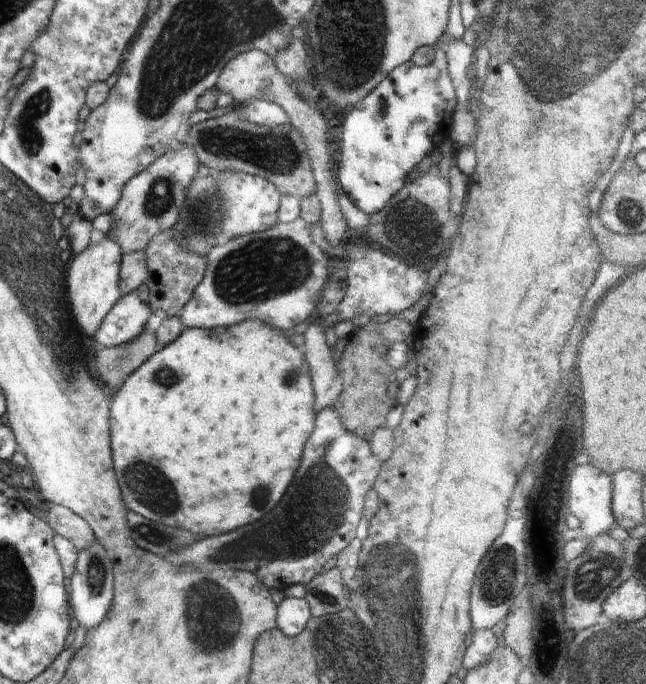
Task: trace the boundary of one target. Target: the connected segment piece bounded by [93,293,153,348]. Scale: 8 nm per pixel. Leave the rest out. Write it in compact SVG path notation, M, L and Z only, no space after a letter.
M136 294L123 295L108 311L93 340L104 348L135 339L137 334L146 329L146 321L152 312L151 306Z

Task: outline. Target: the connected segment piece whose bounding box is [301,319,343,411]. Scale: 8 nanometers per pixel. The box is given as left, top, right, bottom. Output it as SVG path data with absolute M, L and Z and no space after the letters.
M320 319L311 323L304 334L305 343L301 347L311 370L316 411L336 404L343 391L343 380L332 355L334 347L328 345L321 323Z

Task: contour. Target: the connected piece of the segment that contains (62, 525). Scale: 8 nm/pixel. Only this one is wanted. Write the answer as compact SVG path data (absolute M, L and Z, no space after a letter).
M46 505L44 518L53 531L70 540L78 551L86 548L95 539L89 524L65 506Z

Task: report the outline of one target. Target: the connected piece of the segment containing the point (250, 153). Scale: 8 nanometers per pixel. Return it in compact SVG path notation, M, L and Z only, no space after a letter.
M241 109L193 124L189 130L193 151L199 164L222 172L242 171L269 180L280 194L298 198L315 192L316 181L306 143L298 131L290 127L269 127L248 123Z

